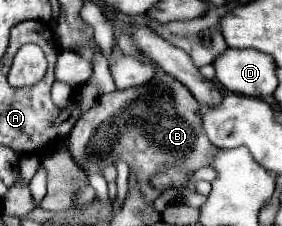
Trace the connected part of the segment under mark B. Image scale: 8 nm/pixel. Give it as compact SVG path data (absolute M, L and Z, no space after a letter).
M158 70L154 82L134 90L116 90L104 94L86 114L80 116L70 132L74 160L80 168L100 172L106 162L114 162L114 156L124 158L132 168L138 170L138 184L146 200L154 202L158 192L148 180L164 164L176 164L188 172L208 166L206 154L214 150L214 146L200 128L196 112L198 102L186 90L186 86Z

